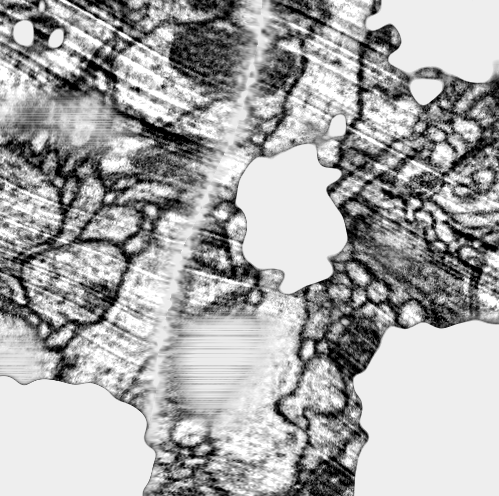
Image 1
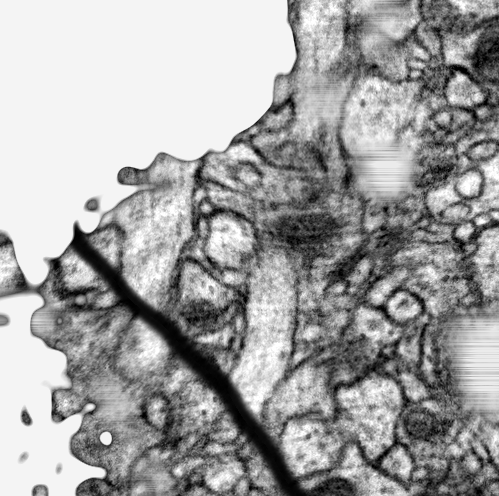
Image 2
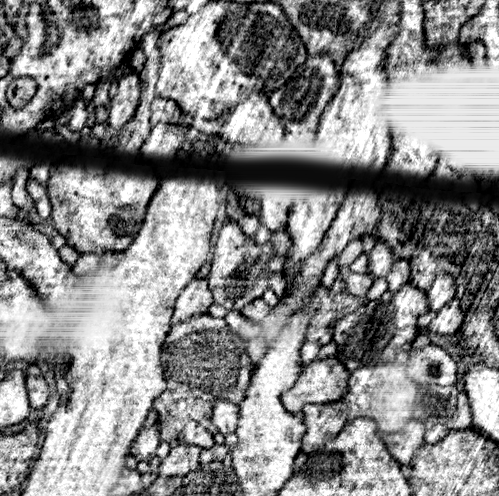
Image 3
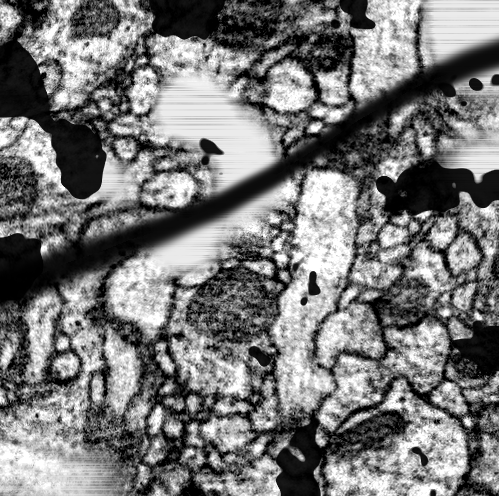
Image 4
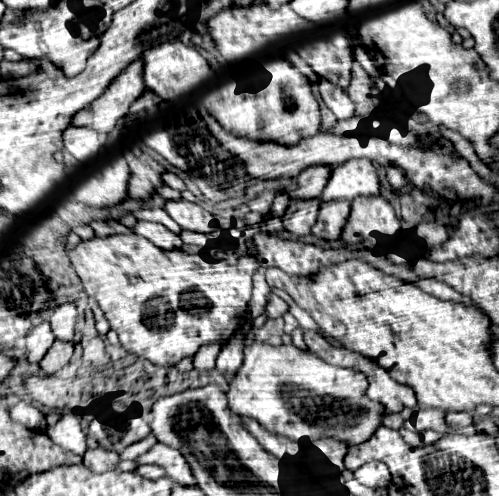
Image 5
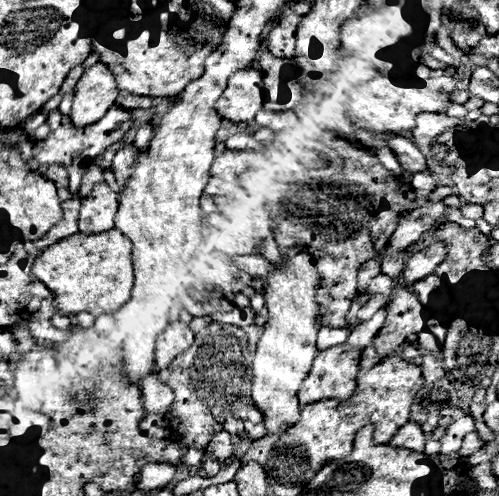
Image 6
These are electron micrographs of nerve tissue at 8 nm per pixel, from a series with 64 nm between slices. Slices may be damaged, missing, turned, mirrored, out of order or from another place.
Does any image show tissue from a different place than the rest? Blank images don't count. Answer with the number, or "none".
5

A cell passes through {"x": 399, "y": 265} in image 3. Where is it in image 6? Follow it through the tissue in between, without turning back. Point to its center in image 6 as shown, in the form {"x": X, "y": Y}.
{"x": 423, "y": 264}

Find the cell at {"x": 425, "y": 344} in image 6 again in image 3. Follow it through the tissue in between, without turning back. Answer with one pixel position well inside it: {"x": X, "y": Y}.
{"x": 450, "y": 319}

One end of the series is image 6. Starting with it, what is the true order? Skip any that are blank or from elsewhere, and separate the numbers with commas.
6, 2, 4, 1, 3

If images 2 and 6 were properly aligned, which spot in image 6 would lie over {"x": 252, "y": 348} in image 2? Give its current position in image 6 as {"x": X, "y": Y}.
{"x": 275, "y": 334}

